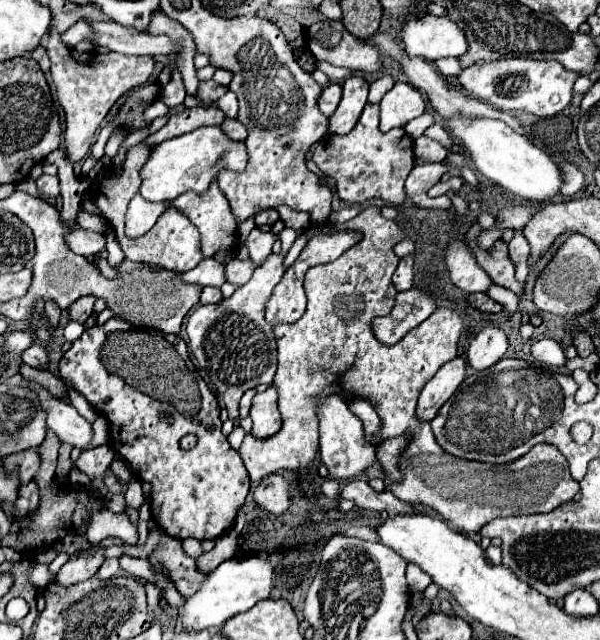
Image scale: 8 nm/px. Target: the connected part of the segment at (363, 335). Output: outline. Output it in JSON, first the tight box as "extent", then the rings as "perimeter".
{"extent":[240,205,578,535],"perimeter":[[[368,205],[360,215],[354,219],[339,224],[326,222],[324,225],[310,224],[306,229],[308,239],[327,228],[333,230],[356,230],[362,234],[362,239],[352,245],[348,251],[344,251],[336,261],[314,265],[306,271],[304,277],[304,289],[308,295],[308,309],[296,323],[284,323],[274,327],[276,343],[278,343],[278,371],[274,375],[272,387],[278,391],[278,409],[282,415],[282,429],[268,437],[258,439],[254,435],[246,435],[244,443],[240,447],[242,461],[250,473],[250,483],[258,485],[266,475],[284,471],[284,469],[304,469],[310,465],[310,461],[316,459],[316,443],[318,443],[318,405],[328,399],[330,395],[338,395],[348,401],[350,399],[364,399],[368,401],[378,417],[380,417],[380,431],[370,439],[370,443],[380,445],[384,441],[390,441],[394,437],[406,437],[408,443],[400,453],[400,481],[390,481],[388,491],[394,493],[398,499],[410,505],[424,505],[434,511],[438,511],[444,521],[452,523],[454,529],[460,529],[460,533],[470,535],[476,533],[488,519],[496,517],[510,517],[510,515],[528,515],[528,513],[548,513],[556,509],[558,505],[570,501],[578,493],[578,483],[570,477],[570,469],[566,463],[566,457],[548,443],[534,445],[526,455],[512,463],[504,465],[490,465],[482,461],[464,461],[454,455],[448,455],[434,439],[432,429],[426,421],[418,419],[416,415],[416,403],[422,387],[436,375],[436,371],[456,357],[456,345],[462,335],[464,321],[454,309],[440,307],[436,309],[426,321],[422,321],[418,327],[410,329],[402,341],[394,345],[384,345],[372,335],[372,321],[376,317],[384,317],[394,309],[396,301],[396,287],[392,283],[392,273],[396,265],[400,263],[400,257],[394,253],[394,247],[404,241],[416,241],[424,249],[432,243],[432,235],[418,233],[412,223],[404,221],[390,221],[382,217],[380,207]]]}

